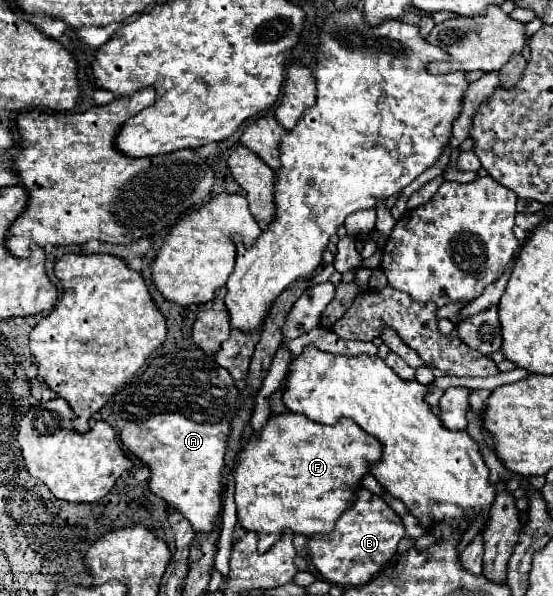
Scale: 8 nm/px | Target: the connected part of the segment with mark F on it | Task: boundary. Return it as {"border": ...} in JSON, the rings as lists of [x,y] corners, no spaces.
{"border":[[[285,412],[279,416],[271,416],[267,426],[261,432],[253,432],[243,446],[243,452],[237,458],[235,468],[235,504],[237,504],[237,520],[245,530],[257,534],[257,550],[259,554],[267,552],[281,528],[287,528],[295,534],[313,536],[319,532],[331,532],[337,518],[353,504],[355,490],[361,484],[361,476],[369,472],[369,466],[381,458],[381,444],[361,430],[349,418],[339,420],[335,426],[325,426],[311,422],[303,414]]]}

